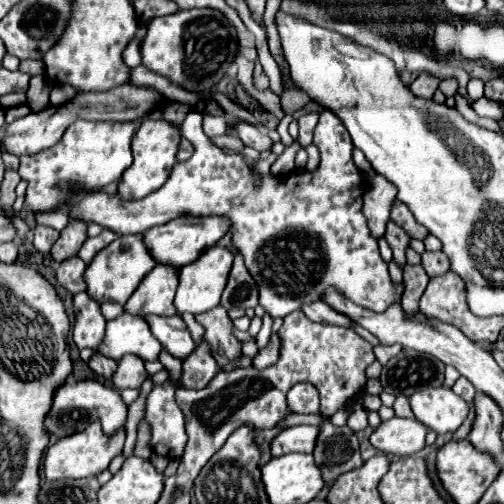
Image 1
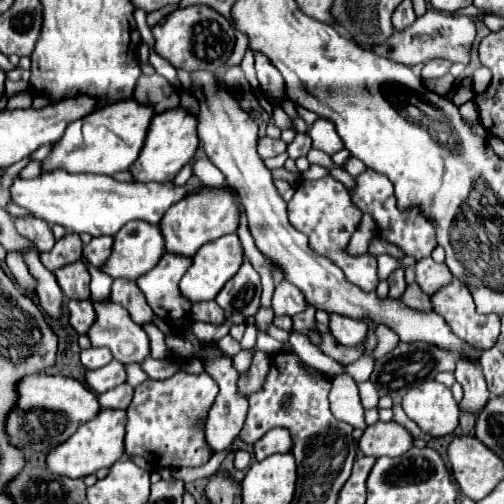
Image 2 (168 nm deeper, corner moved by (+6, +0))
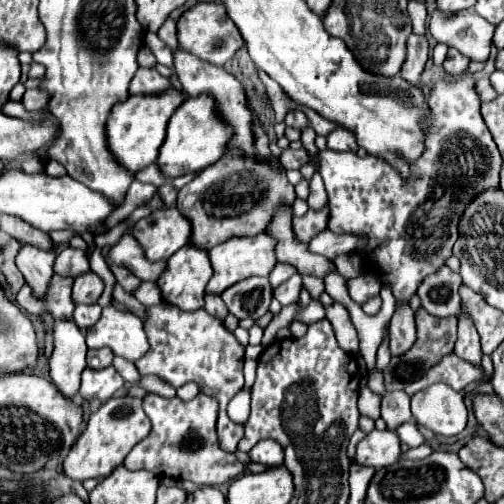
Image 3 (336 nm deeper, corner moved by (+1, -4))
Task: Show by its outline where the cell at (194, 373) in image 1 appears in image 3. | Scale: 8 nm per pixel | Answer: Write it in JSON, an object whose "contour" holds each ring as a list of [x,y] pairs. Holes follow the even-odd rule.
{"contour":[[[147,393],[143,397],[143,411],[151,421],[151,431],[125,457],[123,465],[127,469],[147,469],[159,477],[185,479],[197,485],[221,485],[235,479],[245,469],[245,465],[233,453],[225,453],[223,449],[219,449],[215,433],[215,397],[199,393],[191,401],[181,401],[179,397],[165,399],[161,395]]]}

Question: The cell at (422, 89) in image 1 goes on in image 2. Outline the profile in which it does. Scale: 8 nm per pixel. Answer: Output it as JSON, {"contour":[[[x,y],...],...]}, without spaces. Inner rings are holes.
{"contour":[[[446,59],[428,61],[428,63],[424,65],[424,69],[422,69],[422,77],[442,77],[442,75],[448,73],[450,65],[452,65],[452,63],[446,61]]]}

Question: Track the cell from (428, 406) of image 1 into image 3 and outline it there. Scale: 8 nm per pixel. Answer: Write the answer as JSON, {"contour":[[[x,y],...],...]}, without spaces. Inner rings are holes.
{"contour":[[[443,383],[417,391],[411,397],[411,413],[419,425],[443,437],[459,435],[467,425],[463,395]]]}

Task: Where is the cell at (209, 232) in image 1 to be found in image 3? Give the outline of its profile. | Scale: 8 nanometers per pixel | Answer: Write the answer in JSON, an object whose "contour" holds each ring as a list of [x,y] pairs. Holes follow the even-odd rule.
{"contour":[[[225,153],[217,163],[213,163],[211,167],[203,169],[197,173],[197,177],[185,185],[181,191],[179,191],[179,197],[177,197],[177,209],[189,219],[191,223],[191,235],[189,235],[189,245],[193,247],[199,247],[199,249],[213,249],[215,245],[231,239],[231,237],[253,237],[253,235],[259,235],[263,233],[263,229],[267,227],[267,221],[271,219],[271,209],[275,209],[275,205],[281,205],[281,203],[293,203],[295,199],[295,189],[293,185],[287,181],[285,177],[285,171],[273,171],[269,167],[269,163],[265,161],[247,161],[243,157],[239,157],[239,153]],[[189,193],[197,193],[199,199],[195,203],[193,209],[183,209],[181,201],[189,195]]]}

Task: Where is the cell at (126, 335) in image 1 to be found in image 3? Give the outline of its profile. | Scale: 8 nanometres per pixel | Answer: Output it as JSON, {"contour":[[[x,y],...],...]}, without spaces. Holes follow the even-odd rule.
{"contour":[[[107,305],[101,311],[101,319],[87,331],[87,347],[109,347],[115,355],[135,363],[147,353],[149,341],[139,317]]]}

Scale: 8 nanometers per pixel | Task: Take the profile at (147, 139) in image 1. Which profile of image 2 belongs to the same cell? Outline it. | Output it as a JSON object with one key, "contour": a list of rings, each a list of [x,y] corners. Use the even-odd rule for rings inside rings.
{"contour":[[[184,107],[168,109],[166,113],[154,115],[142,153],[138,161],[132,165],[132,173],[136,181],[142,181],[142,183],[144,181],[172,181],[180,173],[180,169],[196,155],[196,149],[200,145],[196,127],[198,127],[196,117]]]}

